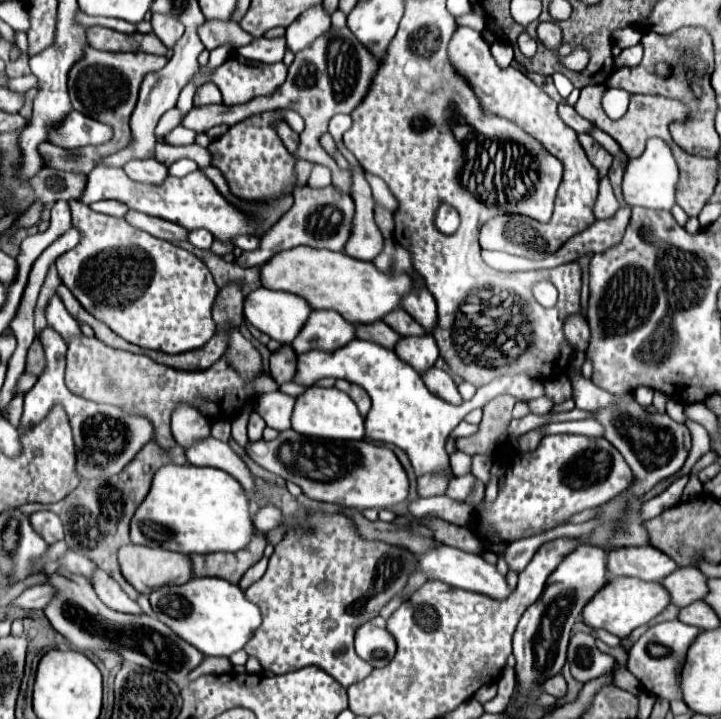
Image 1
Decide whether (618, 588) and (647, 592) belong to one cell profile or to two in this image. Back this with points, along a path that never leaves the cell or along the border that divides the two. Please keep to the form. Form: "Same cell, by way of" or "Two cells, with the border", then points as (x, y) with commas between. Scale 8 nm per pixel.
Same cell, by way of (631, 593)

